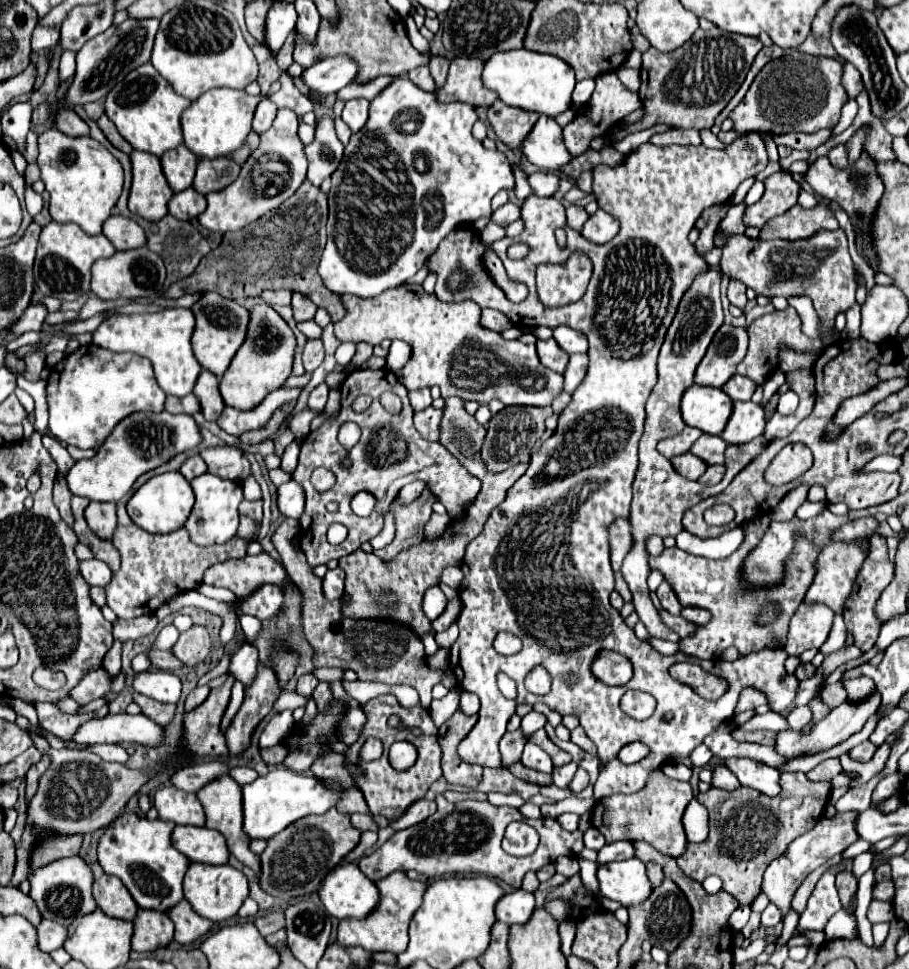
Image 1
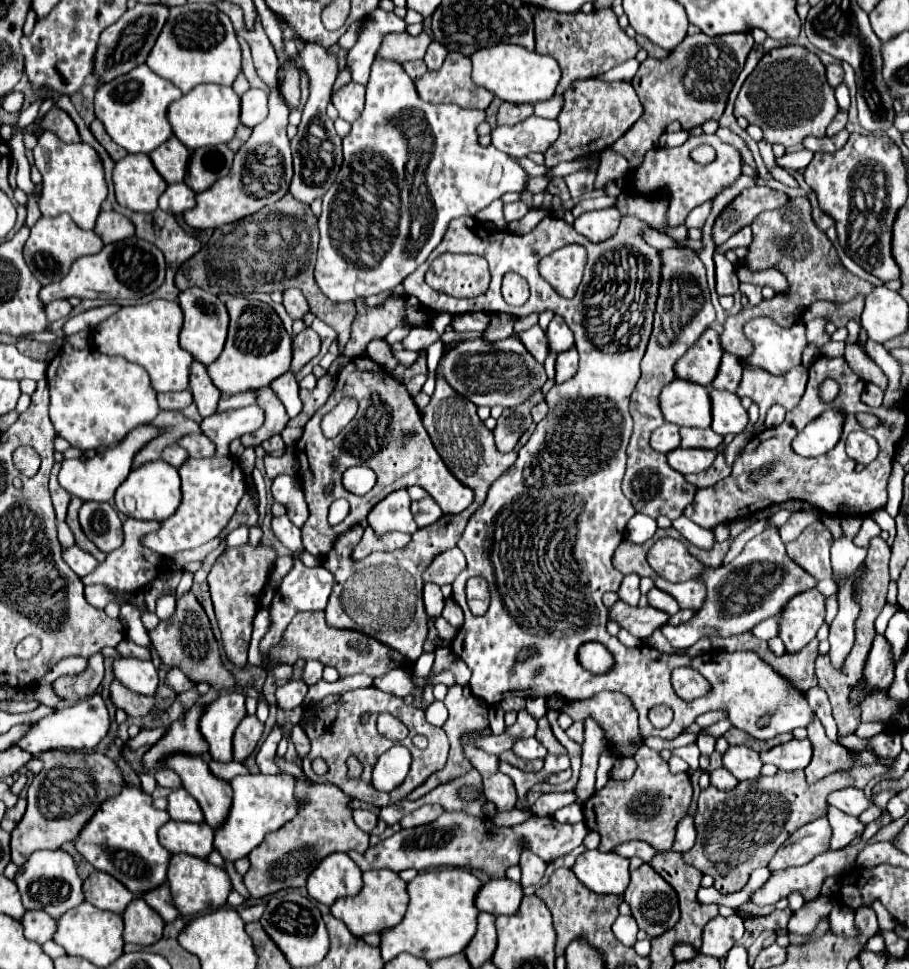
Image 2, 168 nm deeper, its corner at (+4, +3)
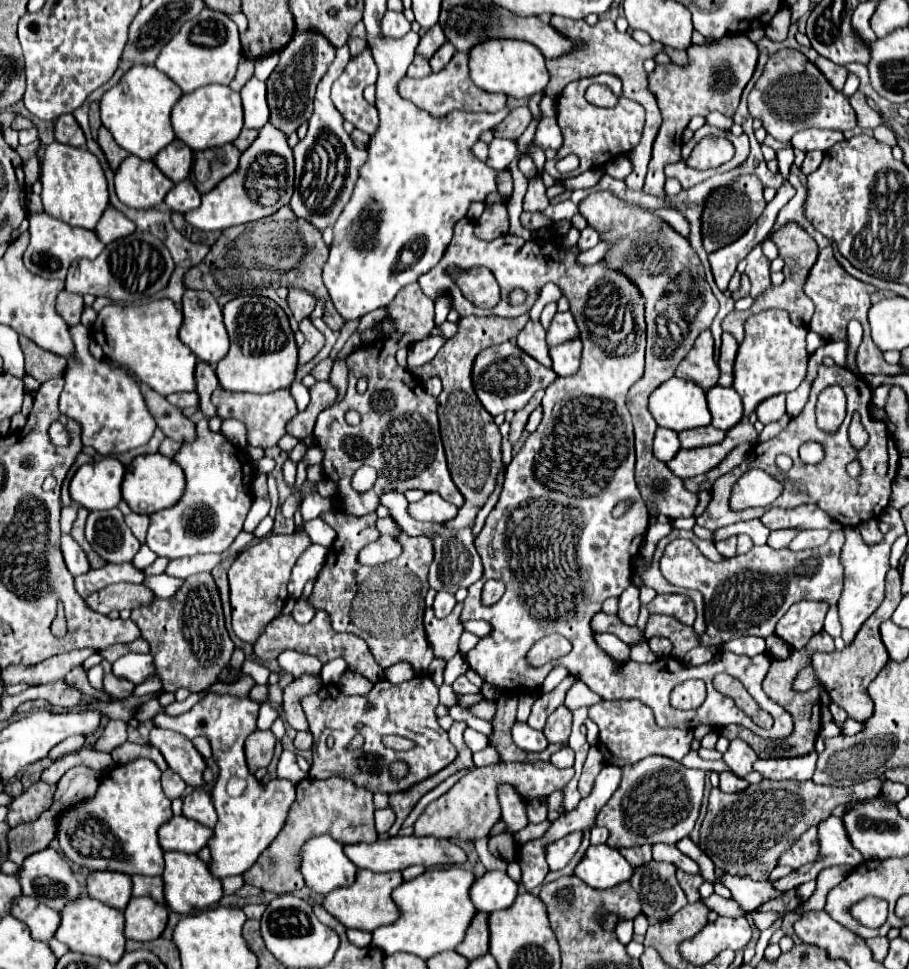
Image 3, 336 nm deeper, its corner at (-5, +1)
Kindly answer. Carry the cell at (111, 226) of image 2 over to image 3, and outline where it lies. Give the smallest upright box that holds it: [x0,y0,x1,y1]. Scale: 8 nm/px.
[94,207,136,243]

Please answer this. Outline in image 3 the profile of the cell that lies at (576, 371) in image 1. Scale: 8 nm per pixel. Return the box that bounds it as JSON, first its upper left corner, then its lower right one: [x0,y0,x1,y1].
[550,339,582,377]

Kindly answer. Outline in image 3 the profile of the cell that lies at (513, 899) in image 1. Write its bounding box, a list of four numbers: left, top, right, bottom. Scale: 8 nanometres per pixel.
[470,871,518,911]

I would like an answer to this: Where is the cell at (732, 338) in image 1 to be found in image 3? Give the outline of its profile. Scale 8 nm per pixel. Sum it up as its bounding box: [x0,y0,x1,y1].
[676,331,718,391]

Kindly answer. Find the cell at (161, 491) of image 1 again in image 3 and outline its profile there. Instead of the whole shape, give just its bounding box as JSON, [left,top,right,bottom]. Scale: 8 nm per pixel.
[122,453,184,515]

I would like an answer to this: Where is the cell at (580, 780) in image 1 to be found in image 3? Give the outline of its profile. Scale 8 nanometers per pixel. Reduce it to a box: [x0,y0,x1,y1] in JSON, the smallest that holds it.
[414,761,574,841]

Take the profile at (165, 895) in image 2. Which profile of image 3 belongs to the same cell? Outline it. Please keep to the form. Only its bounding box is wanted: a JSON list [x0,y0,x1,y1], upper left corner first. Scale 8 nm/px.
[132,875,164,903]

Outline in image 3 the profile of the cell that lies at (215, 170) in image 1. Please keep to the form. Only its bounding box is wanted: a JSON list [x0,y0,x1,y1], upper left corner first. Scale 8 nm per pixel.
[190,143,240,193]

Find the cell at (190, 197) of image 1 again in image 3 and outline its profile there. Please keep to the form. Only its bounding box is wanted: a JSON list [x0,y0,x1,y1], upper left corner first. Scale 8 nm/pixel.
[166,181,200,213]

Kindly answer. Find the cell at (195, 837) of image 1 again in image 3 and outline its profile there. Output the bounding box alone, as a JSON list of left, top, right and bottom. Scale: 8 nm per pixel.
[160,815,212,853]

